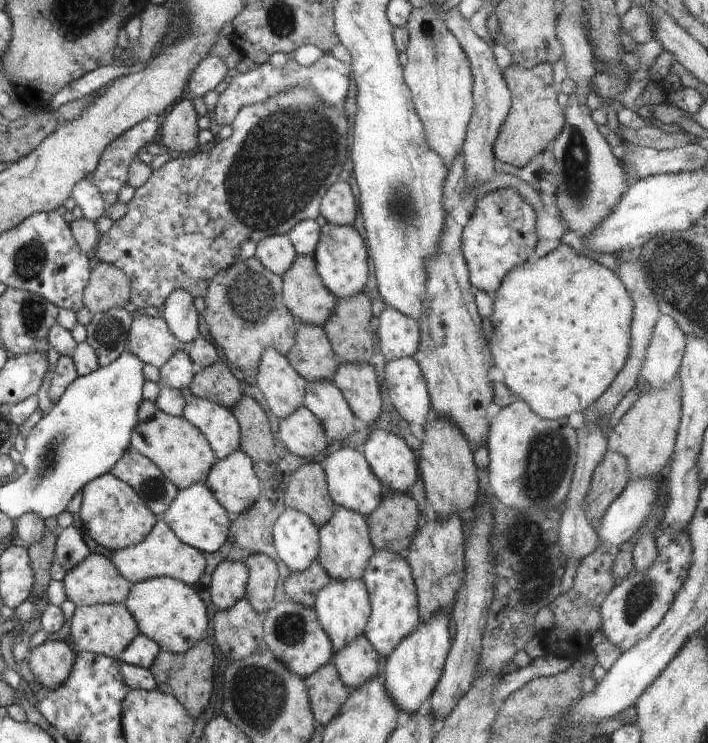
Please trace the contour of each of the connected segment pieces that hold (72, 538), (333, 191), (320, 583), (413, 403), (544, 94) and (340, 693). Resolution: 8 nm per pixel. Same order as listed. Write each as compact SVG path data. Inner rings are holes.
M75 526L61 529L60 536L55 541L55 559L64 571L71 570L91 553Z
M346 180L330 184L328 192L322 197L320 214L334 226L354 226L356 200Z
M314 560L308 566L308 570L291 572L284 582L284 590L296 604L314 608L316 594L330 582L332 582L330 575L318 560Z
M414 357L387 361L384 382L398 414L407 423L424 426L432 412L431 400L424 375Z
M542 62L534 68L511 64L504 70L504 80L511 92L511 107L492 146L495 158L502 163L522 168L533 156L538 156L550 148L551 142L554 142L564 128L565 114L558 105L557 92L552 87L552 67L550 63Z
M326 663L306 678L303 678L316 724L325 727L348 700L349 689L344 686L332 663Z

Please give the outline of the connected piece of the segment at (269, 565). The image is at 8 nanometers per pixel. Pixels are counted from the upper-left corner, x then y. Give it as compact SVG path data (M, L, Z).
M256 553L244 561L248 570L245 599L262 616L274 608L278 566L269 556Z

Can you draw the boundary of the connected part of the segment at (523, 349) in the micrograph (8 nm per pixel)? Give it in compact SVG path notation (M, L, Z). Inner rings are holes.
M560 243L558 248L548 252L542 258L531 258L524 264L514 266L512 271L508 272L496 292L496 300L492 310L490 320L493 324L494 335L487 341L488 348L491 352L493 365L502 370L504 384L508 386L518 396L524 400L532 412L540 418L546 420L557 420L567 418L572 412L584 412L595 400L598 400L602 393L612 384L616 376L622 371L631 356L631 327L633 322L634 304L632 298L628 295L623 281L617 274L608 269L606 266L598 263L596 260L584 257L577 253L568 244Z

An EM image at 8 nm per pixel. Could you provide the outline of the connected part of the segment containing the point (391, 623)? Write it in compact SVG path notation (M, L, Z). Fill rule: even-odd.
M384 547L384 550L374 549L362 577L369 594L371 608L370 618L364 627L363 635L367 637L380 657L392 654L394 648L406 636L410 636L421 621L417 588L405 555L394 554L387 548Z

